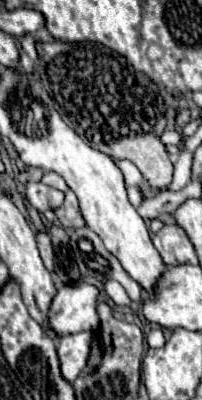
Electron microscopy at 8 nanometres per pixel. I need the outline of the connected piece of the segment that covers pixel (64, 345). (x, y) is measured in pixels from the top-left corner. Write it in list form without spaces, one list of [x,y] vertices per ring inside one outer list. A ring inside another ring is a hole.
[[[76,332],[60,338],[58,342],[60,368],[68,382],[74,382],[78,374],[84,370],[86,360],[90,356],[90,344],[92,344],[92,332]]]

